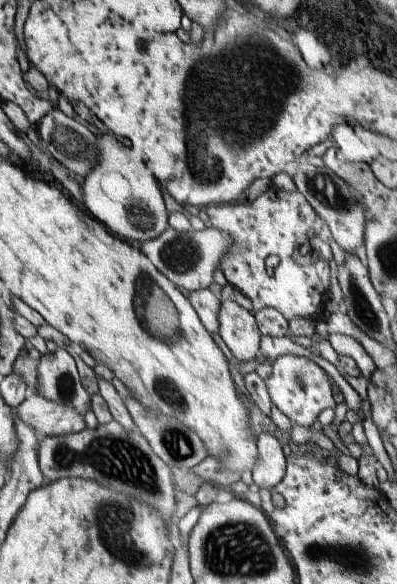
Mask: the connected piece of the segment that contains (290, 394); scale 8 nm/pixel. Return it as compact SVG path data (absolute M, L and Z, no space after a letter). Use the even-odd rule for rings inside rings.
M288 353L279 355L274 362L271 362L271 366L272 373L265 380L266 390L272 403L288 417L292 424L312 428L312 424L323 412L334 409L337 405L330 384L332 377L318 362L305 356Z

